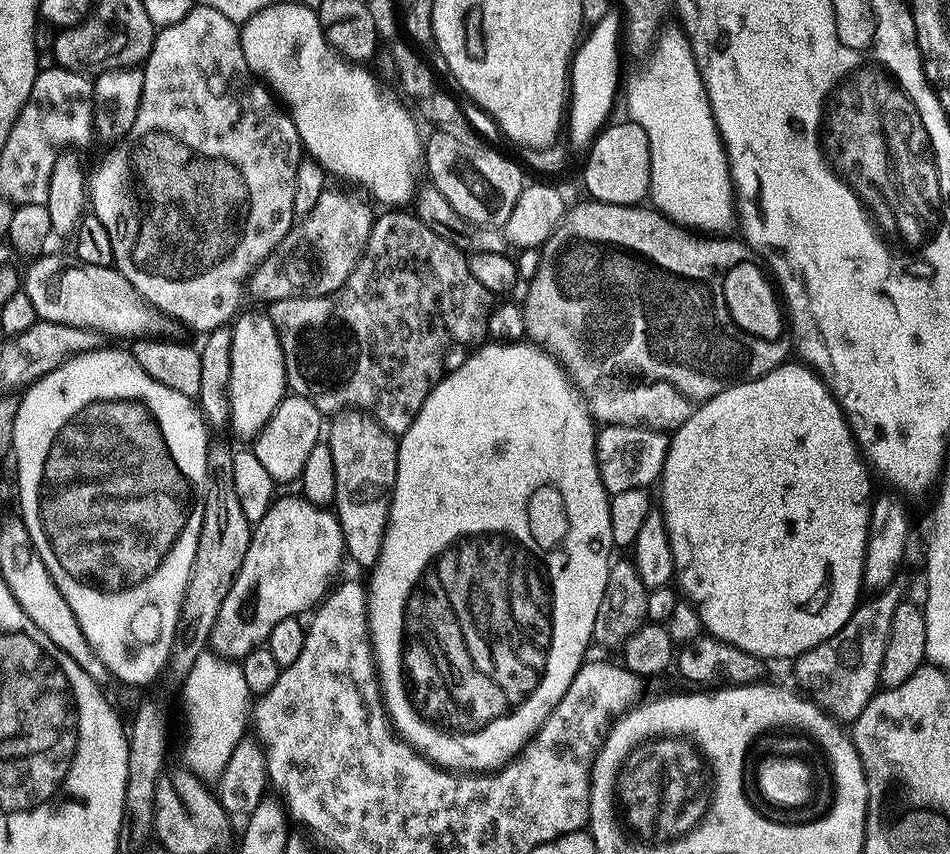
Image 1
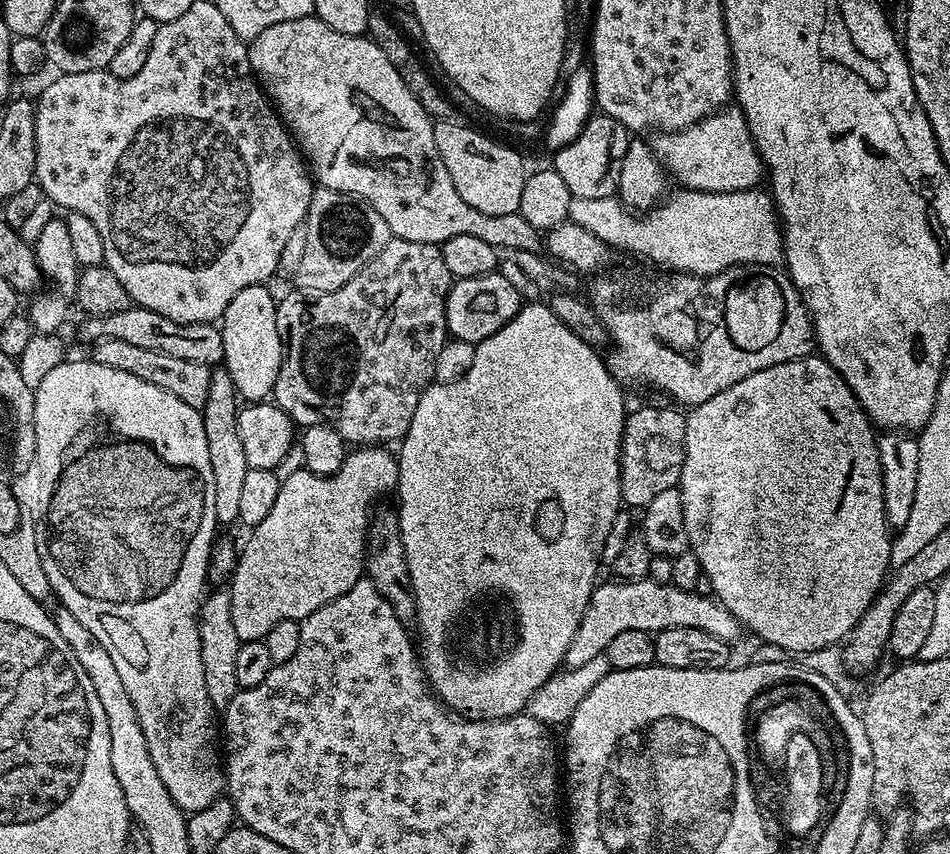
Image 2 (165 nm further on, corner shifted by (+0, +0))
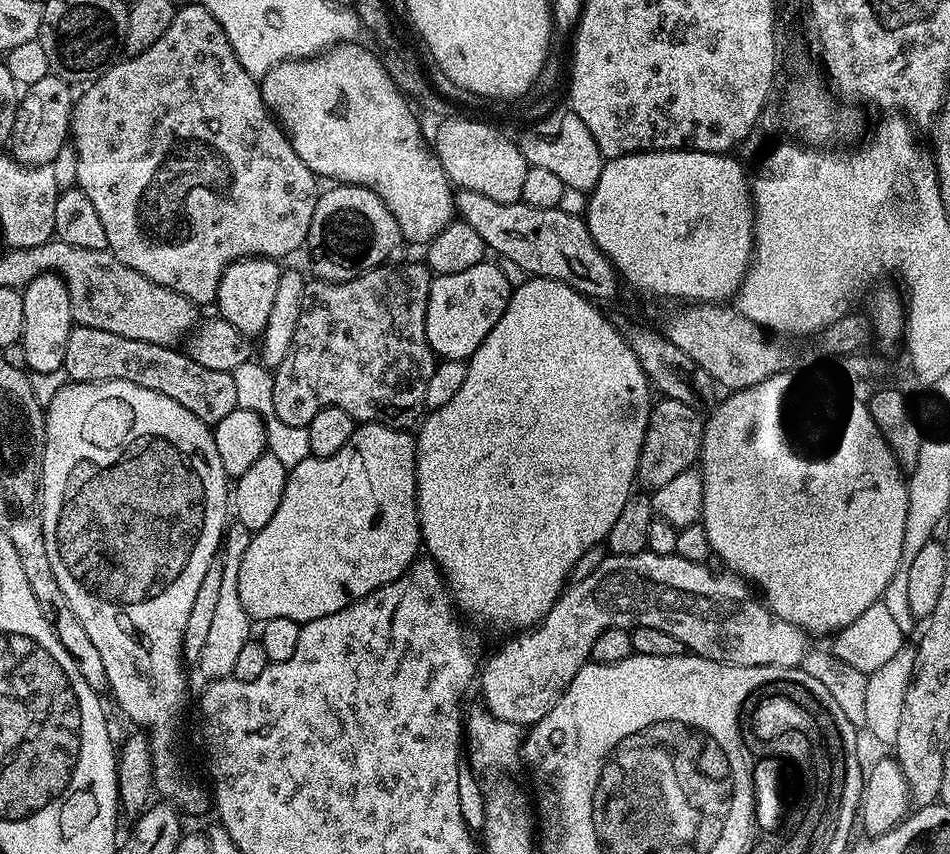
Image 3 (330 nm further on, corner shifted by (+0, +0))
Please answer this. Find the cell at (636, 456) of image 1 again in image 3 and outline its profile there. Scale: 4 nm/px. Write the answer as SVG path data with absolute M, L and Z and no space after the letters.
M660 398L653 403L652 413L648 419L648 429L646 438L642 446L642 455L640 456L640 465L636 471L639 483L645 484L645 489L655 490L666 482L671 482L682 470L693 467L700 459L700 439L704 437L704 420L699 416L697 409L686 406L686 402Z

